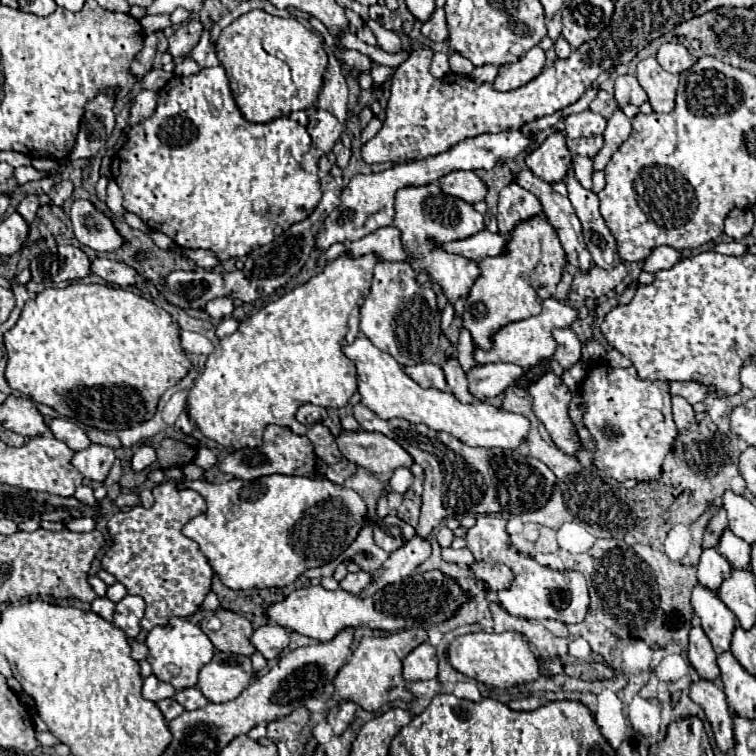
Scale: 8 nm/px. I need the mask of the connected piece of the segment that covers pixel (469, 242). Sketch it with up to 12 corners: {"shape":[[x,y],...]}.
{"shape":[[481,230],[449,244],[449,252],[481,262],[505,252],[507,238]]}

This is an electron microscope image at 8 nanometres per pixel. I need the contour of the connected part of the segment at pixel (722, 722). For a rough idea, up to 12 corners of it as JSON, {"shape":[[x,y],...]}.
{"shape":[[717,682],[691,684],[697,702],[713,728],[717,748],[735,746],[733,714]]}

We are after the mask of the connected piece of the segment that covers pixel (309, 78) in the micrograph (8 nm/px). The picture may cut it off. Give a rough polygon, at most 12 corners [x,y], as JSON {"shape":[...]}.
{"shape":[[263,10],[215,46],[245,120],[315,104],[323,40]]}

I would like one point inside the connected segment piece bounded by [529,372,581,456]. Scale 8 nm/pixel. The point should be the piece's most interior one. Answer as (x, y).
(551, 397)

